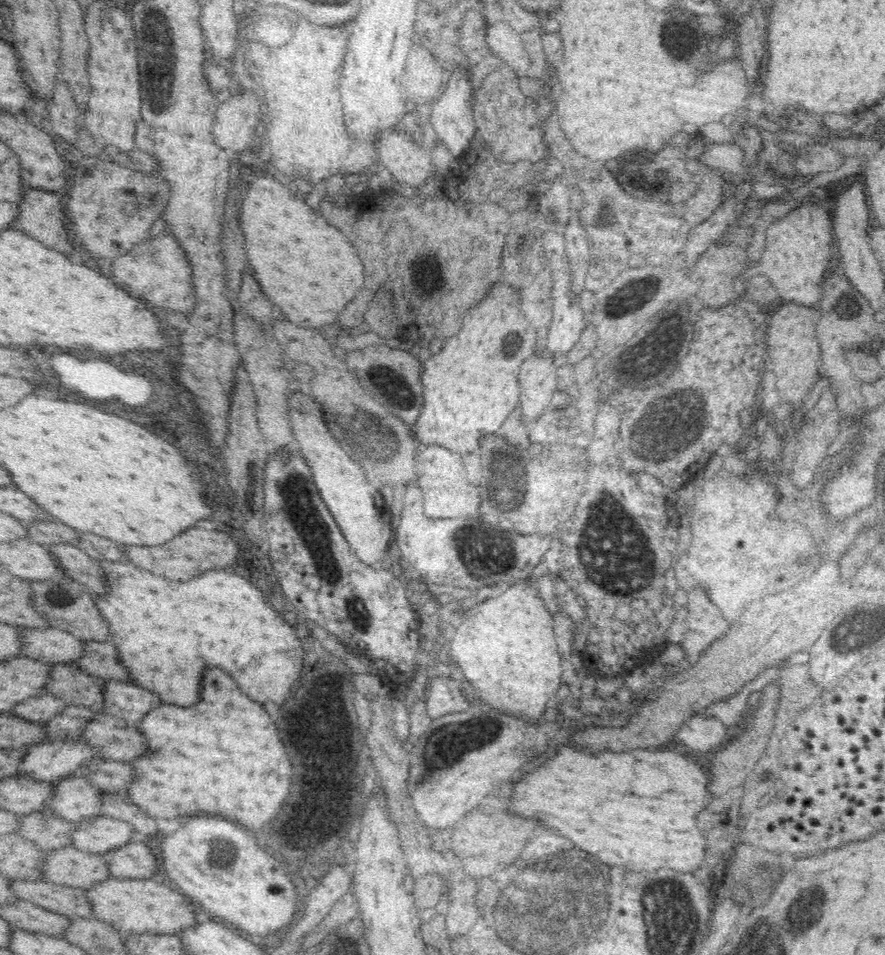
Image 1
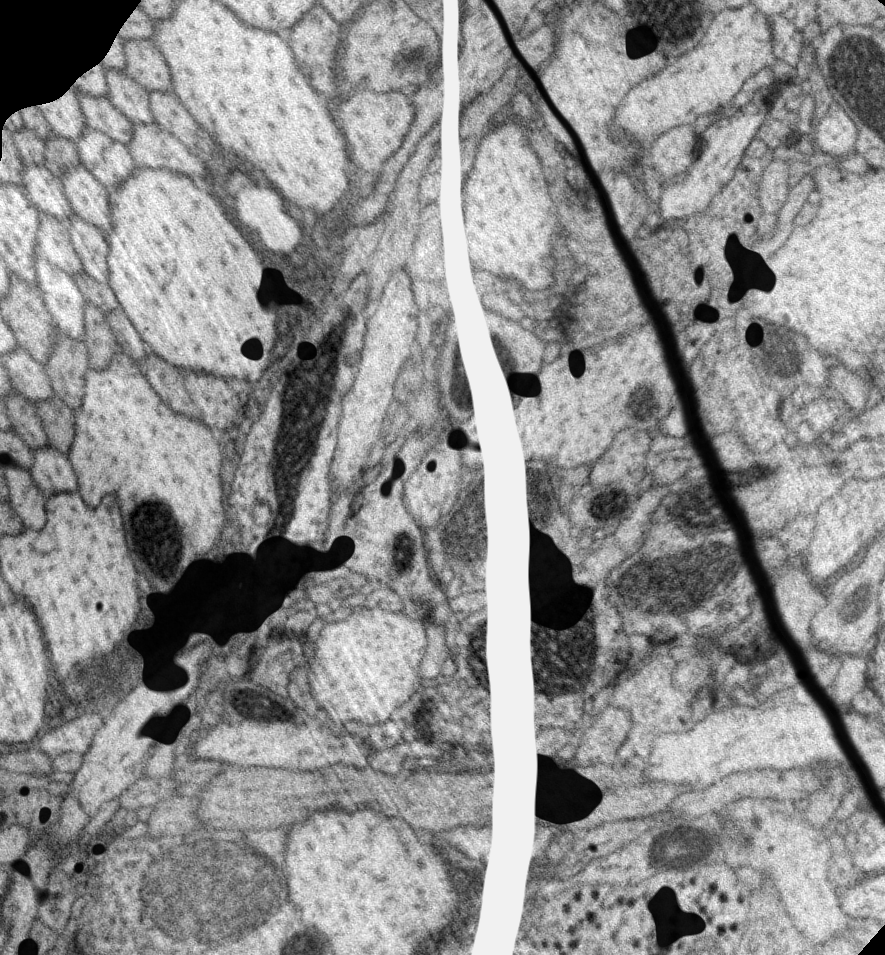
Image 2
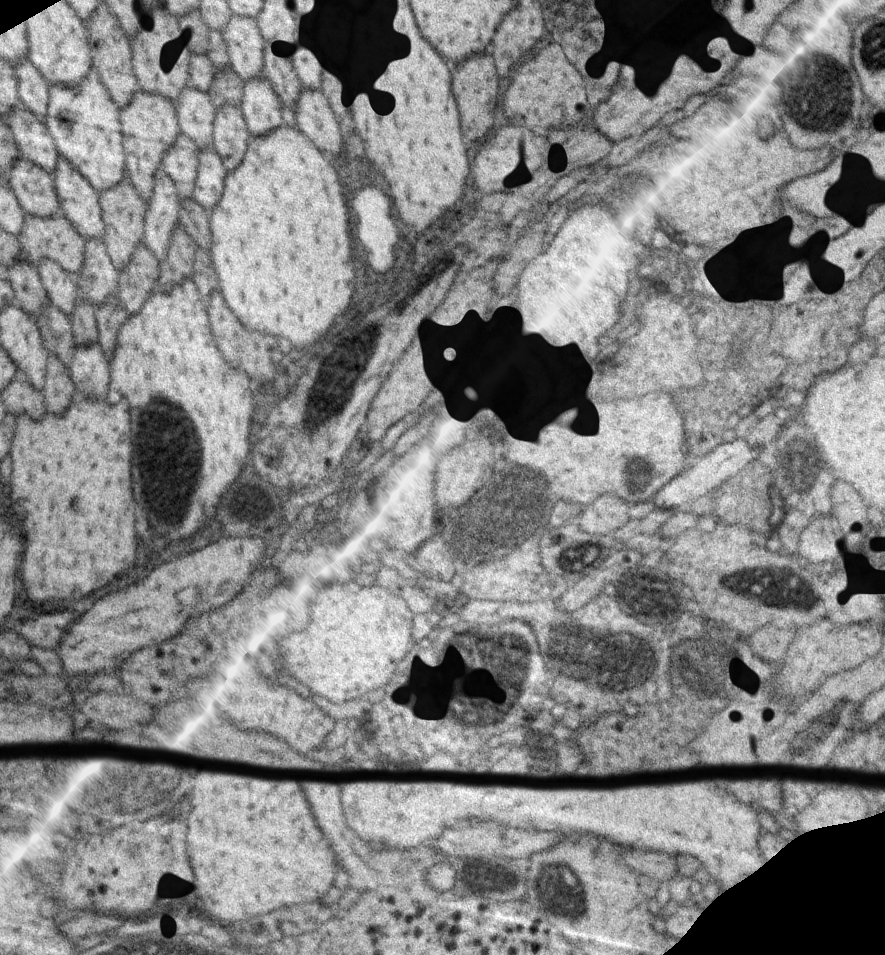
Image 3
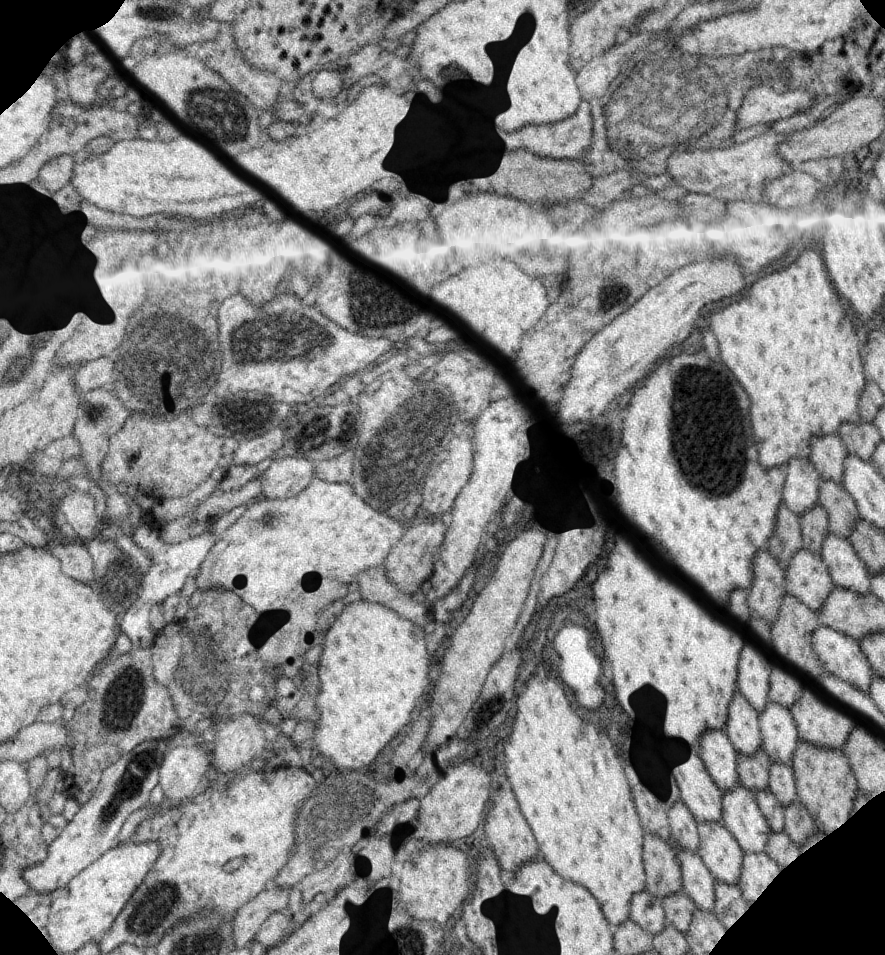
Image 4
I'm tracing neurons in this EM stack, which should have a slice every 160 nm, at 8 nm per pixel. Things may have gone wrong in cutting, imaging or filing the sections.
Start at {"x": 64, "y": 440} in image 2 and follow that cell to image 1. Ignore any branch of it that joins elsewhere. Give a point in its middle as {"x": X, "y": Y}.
{"x": 99, "y": 659}

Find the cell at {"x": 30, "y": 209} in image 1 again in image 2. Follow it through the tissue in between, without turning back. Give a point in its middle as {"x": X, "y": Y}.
{"x": 314, "y": 38}

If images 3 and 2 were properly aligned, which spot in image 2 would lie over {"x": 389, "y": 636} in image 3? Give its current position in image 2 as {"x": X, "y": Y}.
{"x": 412, "y": 646}

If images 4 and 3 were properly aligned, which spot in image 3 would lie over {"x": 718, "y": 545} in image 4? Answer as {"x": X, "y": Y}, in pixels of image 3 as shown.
{"x": 177, "y": 366}

